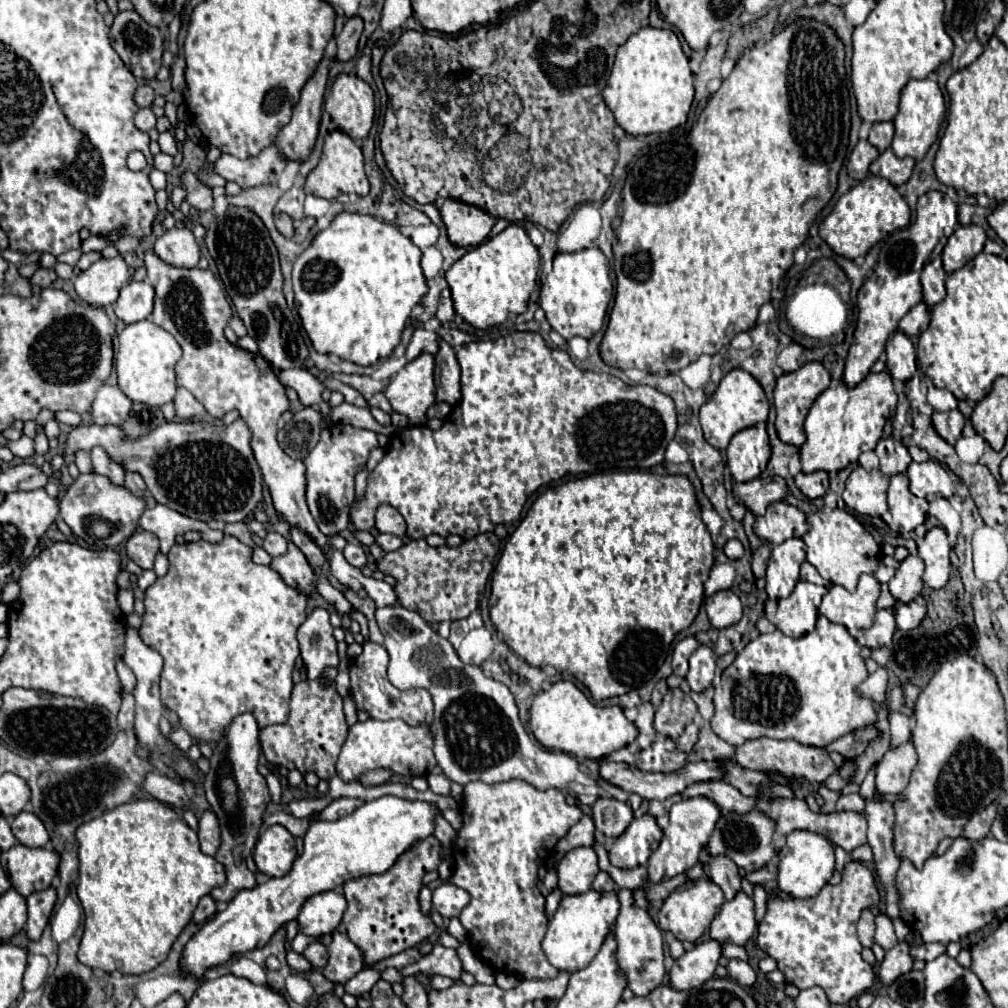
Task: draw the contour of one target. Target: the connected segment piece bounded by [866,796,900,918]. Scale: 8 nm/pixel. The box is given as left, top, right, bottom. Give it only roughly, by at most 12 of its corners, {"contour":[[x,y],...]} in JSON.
{"contour":[[866,800],[868,844],[886,884],[886,914],[898,918],[894,808]]}

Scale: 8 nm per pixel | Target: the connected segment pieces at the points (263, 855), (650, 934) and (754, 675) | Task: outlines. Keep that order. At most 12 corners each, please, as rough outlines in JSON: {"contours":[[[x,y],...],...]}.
{"contours":[[[284,826],[260,832],[254,862],[268,876],[284,876],[296,858]],[[618,890],[618,964],[636,996],[664,978],[662,932]],[[818,616],[722,672],[710,726],[828,746],[876,722],[860,646]]]}

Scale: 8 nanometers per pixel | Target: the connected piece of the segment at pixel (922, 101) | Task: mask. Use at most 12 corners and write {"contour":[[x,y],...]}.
{"contour":[[910,80],[894,118],[892,150],[922,160],[946,102],[936,80]]}

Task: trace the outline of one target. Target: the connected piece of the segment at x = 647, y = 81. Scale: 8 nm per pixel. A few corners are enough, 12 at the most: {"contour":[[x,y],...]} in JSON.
{"contour":[[666,28],[616,52],[604,100],[632,136],[686,124],[692,70]]}

